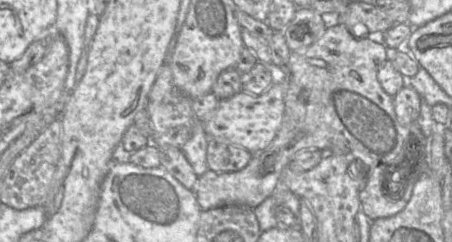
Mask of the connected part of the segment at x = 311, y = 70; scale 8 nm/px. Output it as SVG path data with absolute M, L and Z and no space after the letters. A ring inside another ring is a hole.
M336 21L330 22L324 33L312 45L291 52L285 67L290 74L289 88L285 96L285 112L275 139L264 151L254 154L249 164L240 171L208 170L198 176L194 193L200 208L209 210L226 205L245 205L254 209L280 186L283 170L298 153L308 149L318 149L333 155L350 153L356 157L355 160L362 162L366 168L367 183L364 190L360 192L361 209L371 221L392 217L401 212L411 199L414 185L420 175L412 172L417 168L417 164L413 164L415 156L411 155L410 147L414 132L408 131L405 125L399 123L394 110L394 98L384 91L377 78L379 69L390 57L391 51L386 45L368 37L357 38L345 25ZM302 91L309 92L306 102L300 101ZM407 168L411 172L404 184L390 179L393 170L407 170Z

